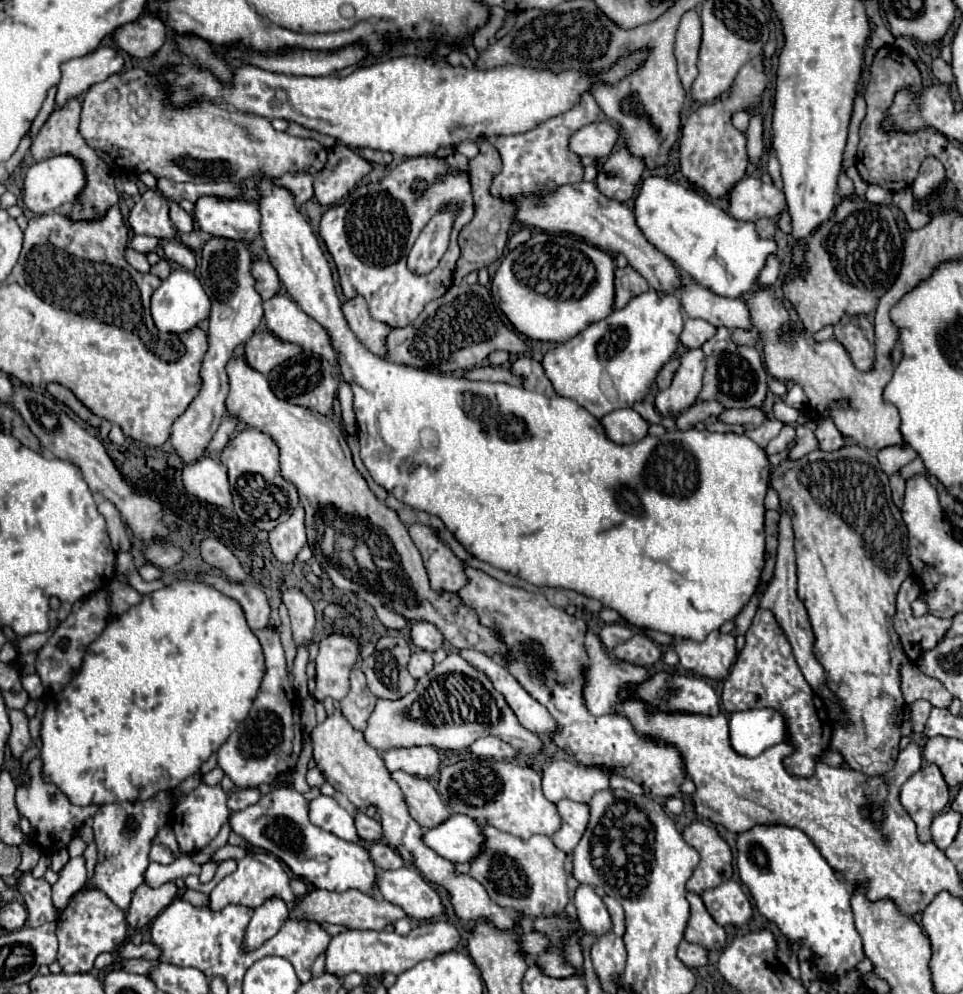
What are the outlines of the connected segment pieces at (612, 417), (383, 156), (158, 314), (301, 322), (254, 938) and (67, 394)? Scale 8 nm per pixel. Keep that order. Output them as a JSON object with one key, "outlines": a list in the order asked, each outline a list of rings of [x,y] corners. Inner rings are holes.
{"outlines":[[[[616,409],[600,419],[614,443],[634,443],[648,435],[648,421],[634,409]]],[[[364,149],[362,155],[370,161],[370,163],[390,163],[392,155],[390,153],[382,153],[382,151],[374,151],[374,149]]],[[[172,271],[168,279],[164,279],[160,287],[152,293],[152,319],[162,333],[184,333],[190,327],[196,327],[200,321],[204,321],[208,313],[210,299],[204,293],[200,281],[190,271]]],[[[274,295],[264,301],[264,319],[268,329],[282,341],[302,345],[322,355],[330,365],[338,365],[338,353],[332,347],[330,333],[310,315],[306,315],[290,297]]],[[[268,899],[262,907],[254,909],[252,921],[244,933],[242,949],[254,951],[262,947],[270,937],[278,933],[278,929],[284,925],[290,909],[282,899]]],[[[50,383],[48,387],[48,393],[54,397],[54,399],[58,399],[58,401],[62,401],[64,405],[68,405],[82,421],[86,421],[88,425],[92,425],[92,427],[100,427],[100,417],[98,415],[94,415],[68,387],[64,387],[64,385],[60,385],[60,383]]]]}

